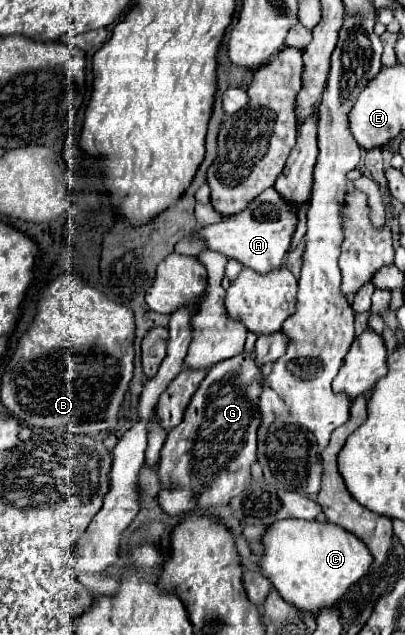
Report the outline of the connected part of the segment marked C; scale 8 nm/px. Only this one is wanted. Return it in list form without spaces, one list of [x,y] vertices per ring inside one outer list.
[[[280,520],[266,528],[262,536],[262,556],[258,560],[260,572],[272,582],[272,586],[278,590],[278,594],[298,610],[306,610],[316,614],[322,608],[334,606],[338,598],[354,584],[366,570],[370,568],[370,550],[362,546],[362,540],[358,540],[354,534],[346,532],[342,526],[330,524],[330,522],[316,522],[316,520]]]

